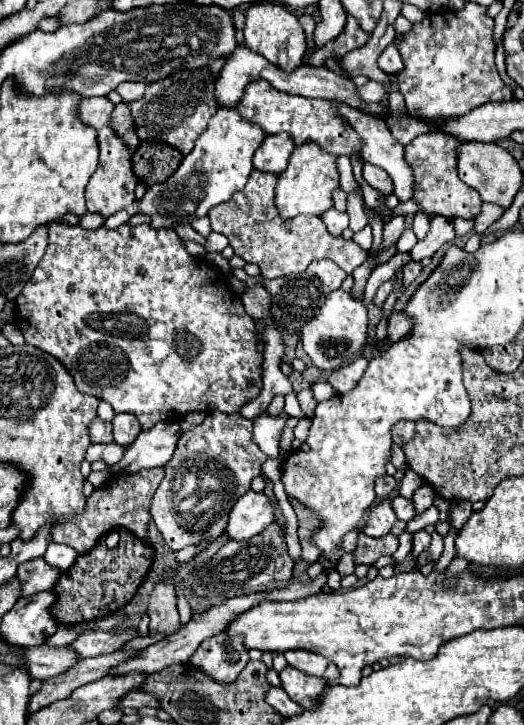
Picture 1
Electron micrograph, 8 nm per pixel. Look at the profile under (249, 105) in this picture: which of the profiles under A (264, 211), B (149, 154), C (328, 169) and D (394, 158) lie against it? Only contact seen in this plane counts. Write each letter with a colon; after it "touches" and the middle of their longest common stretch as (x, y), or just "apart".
A: apart
B: apart
C: touches (320, 147)
D: touches (351, 127)

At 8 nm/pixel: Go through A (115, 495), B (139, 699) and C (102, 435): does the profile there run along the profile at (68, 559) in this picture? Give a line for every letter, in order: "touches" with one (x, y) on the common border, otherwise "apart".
A: touches (67, 545)
B: apart
C: apart

